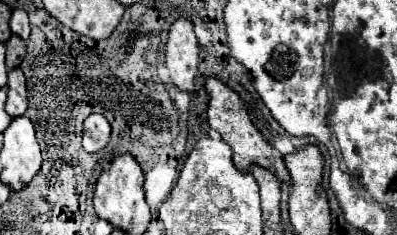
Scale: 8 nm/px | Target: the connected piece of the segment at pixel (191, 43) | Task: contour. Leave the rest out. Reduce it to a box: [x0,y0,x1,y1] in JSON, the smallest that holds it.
[165,18,199,92]

